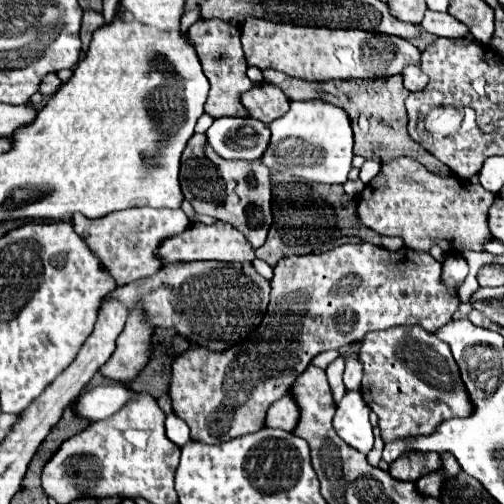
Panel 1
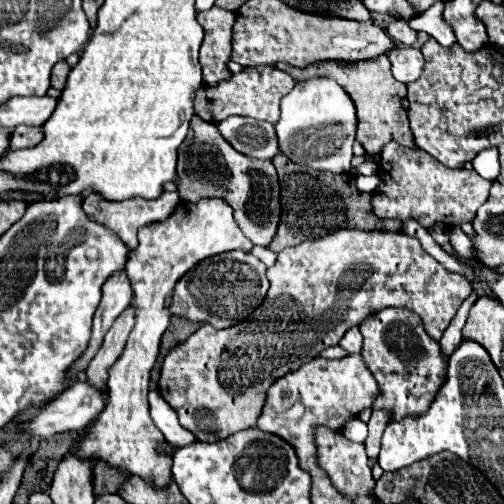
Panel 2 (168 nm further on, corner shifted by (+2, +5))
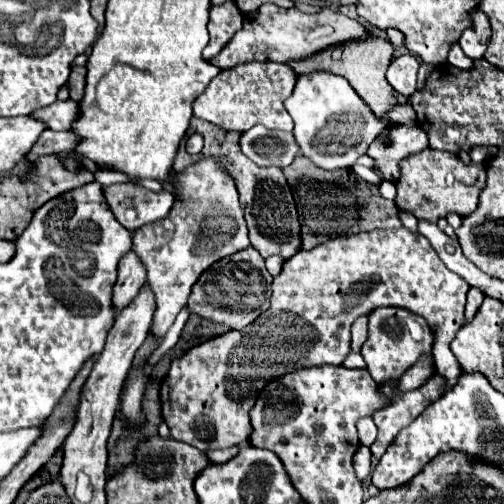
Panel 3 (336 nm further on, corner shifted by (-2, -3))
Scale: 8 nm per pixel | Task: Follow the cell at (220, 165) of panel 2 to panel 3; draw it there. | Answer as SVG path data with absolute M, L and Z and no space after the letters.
M197 116L191 118L189 130L185 134L185 138L189 138L193 132L203 134L205 138L205 146L201 150L201 154L191 156L185 152L185 142L179 144L177 156L175 156L175 164L173 170L181 172L187 164L203 158L203 156L219 156L219 158L227 158L229 162L225 162L225 168L231 170L231 176L237 184L239 196L241 196L241 204L245 210L245 220L249 226L249 238L251 244L261 252L263 258L269 258L273 254L281 256L283 260L295 256L301 250L301 226L299 226L299 216L297 216L297 208L295 208L295 200L291 194L291 188L283 176L281 168L261 168L255 162L251 162L239 148L239 132L227 132L207 120L201 120Z

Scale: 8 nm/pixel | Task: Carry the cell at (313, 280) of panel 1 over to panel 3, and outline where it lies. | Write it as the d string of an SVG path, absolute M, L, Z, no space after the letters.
M407 228L397 230L367 230L353 236L343 236L329 240L309 252L301 250L283 264L281 274L271 284L271 306L263 312L251 326L243 330L229 330L217 338L211 338L195 348L191 348L183 358L173 360L167 378L161 384L163 400L163 420L167 422L171 436L185 444L191 444L203 452L239 446L249 440L251 424L249 412L255 404L255 396L281 372L295 372L299 368L333 364L341 366L351 352L349 328L355 318L373 312L379 306L399 306L423 316L431 328L435 328L433 356L437 374L445 378L445 392L451 390L461 368L453 356L449 342L453 340L459 326L465 324L465 296L469 284L435 256L431 244L419 232L409 232Z

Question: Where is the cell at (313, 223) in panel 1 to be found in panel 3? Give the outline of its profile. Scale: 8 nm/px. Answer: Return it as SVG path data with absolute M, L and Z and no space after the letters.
M297 156L293 160L291 166L287 166L285 170L285 178L293 190L293 198L299 210L299 218L301 218L301 238L303 238L303 250L311 250L331 238L343 236L343 234L353 234L359 230L371 230L371 228L401 228L401 222L397 218L399 208L395 206L393 200L385 200L379 194L379 184L369 184L363 178L359 178L355 172L351 172L351 168L341 168L341 170L323 170L319 166L315 166L309 158L305 156Z

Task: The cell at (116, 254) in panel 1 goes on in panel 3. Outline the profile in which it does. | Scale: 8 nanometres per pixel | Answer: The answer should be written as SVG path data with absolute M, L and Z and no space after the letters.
M111 184L105 188L105 198L115 218L131 232L143 224L161 220L173 204L171 192L151 192L139 184Z

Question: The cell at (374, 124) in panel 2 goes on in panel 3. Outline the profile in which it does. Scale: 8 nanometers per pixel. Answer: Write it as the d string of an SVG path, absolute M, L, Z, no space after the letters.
M369 36L365 40L353 40L353 42L329 46L323 52L315 52L305 60L291 60L289 64L297 74L307 74L313 70L329 70L339 76L345 76L349 84L355 88L355 92L369 104L369 108L373 108L375 116L383 116L387 108L393 108L399 102L407 102L407 98L399 96L399 92L395 92L385 78L385 72L391 64L391 54L393 54L393 48L387 40Z

